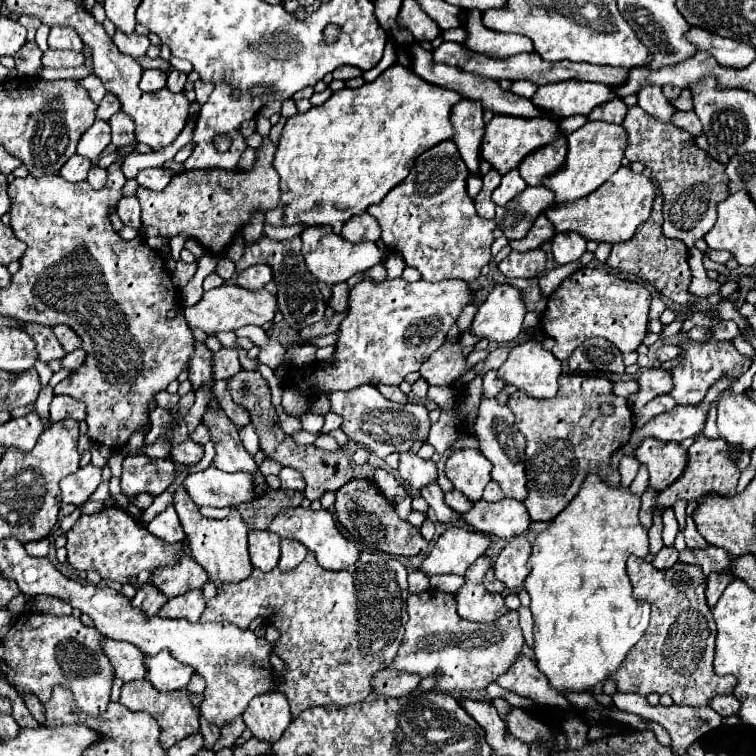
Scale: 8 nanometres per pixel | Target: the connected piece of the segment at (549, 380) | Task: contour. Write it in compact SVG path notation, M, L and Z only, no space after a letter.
M525 341L523 345L513 347L513 351L509 353L509 359L499 367L497 373L499 373L499 377L505 383L515 385L517 389L525 391L531 397L551 399L551 397L557 395L557 389L559 389L557 379L561 375L561 361L555 359L555 355L551 351L543 349L541 343L537 343L537 341Z

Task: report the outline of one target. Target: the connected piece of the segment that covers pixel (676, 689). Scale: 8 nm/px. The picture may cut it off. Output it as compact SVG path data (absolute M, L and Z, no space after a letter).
M631 555L627 559L627 575L635 599L651 605L651 621L619 669L611 673L611 679L617 683L617 691L637 693L643 697L649 693L667 693L675 705L689 707L707 705L715 693L731 693L735 677L719 677L713 673L717 629L713 613L703 597L703 589L707 587L703 573L699 573L695 565L683 565L681 561L675 563L675 569L659 571L645 559Z

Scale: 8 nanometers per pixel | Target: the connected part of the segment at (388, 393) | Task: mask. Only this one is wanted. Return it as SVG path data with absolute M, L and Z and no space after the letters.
M377 387L387 399L391 399L391 401L401 401L401 403L407 403L409 401L409 397L405 395L405 393L401 393L401 389L399 387Z

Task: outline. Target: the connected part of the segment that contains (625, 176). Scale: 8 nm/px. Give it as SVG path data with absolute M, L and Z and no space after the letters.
M621 167L597 191L589 193L587 197L571 205L547 209L545 215L553 223L555 233L575 231L587 241L597 241L597 243L605 241L605 243L615 245L615 243L629 241L635 235L635 229L643 221L647 221L653 199L655 199L655 185L651 183L651 179L647 179L645 175L633 173L629 167Z

